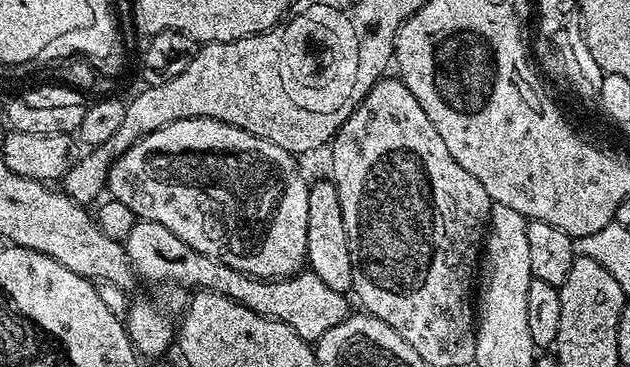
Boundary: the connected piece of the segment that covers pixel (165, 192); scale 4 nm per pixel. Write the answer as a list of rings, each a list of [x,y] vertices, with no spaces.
[[[178,120],[153,135],[137,141],[125,154],[121,154],[111,165],[107,175],[106,191],[110,199],[124,203],[139,220],[157,222],[165,230],[173,230],[181,242],[185,242],[194,252],[205,254],[233,270],[254,276],[256,280],[286,280],[307,264],[307,214],[309,212],[309,184],[303,181],[301,173],[295,169],[296,157],[290,152],[273,146],[273,142],[257,138],[245,130],[220,120]]]

